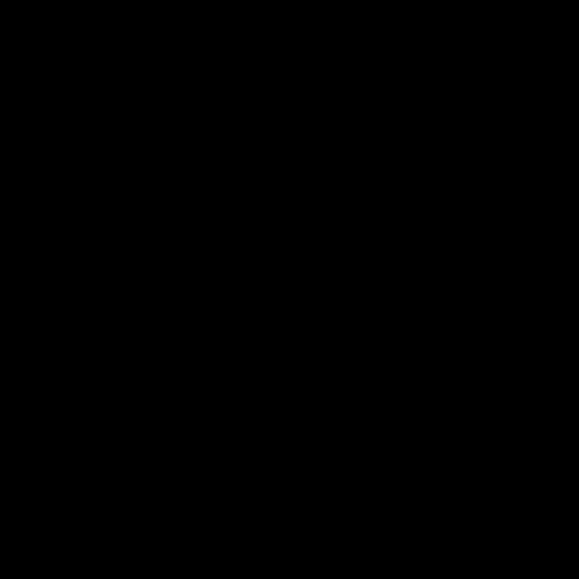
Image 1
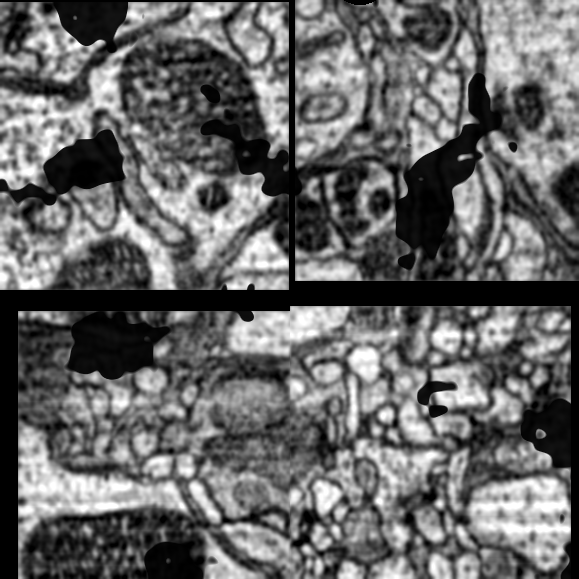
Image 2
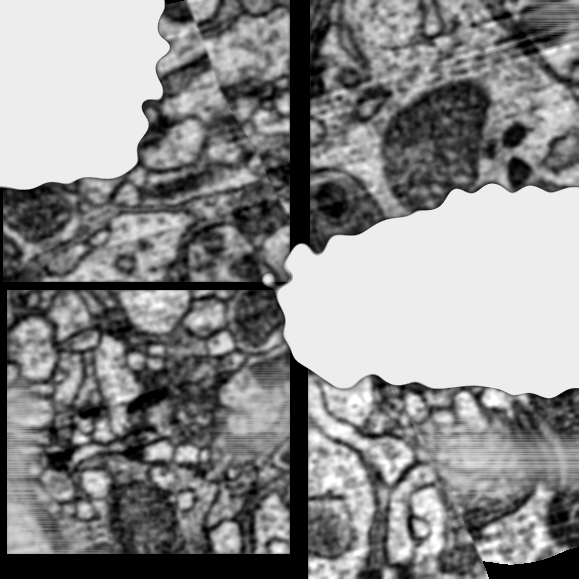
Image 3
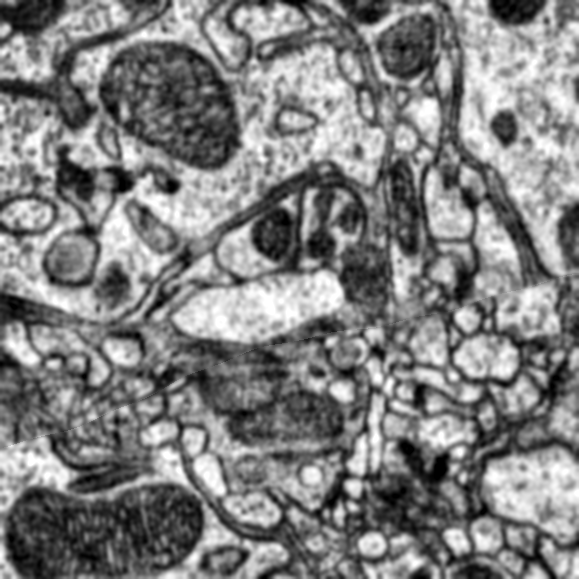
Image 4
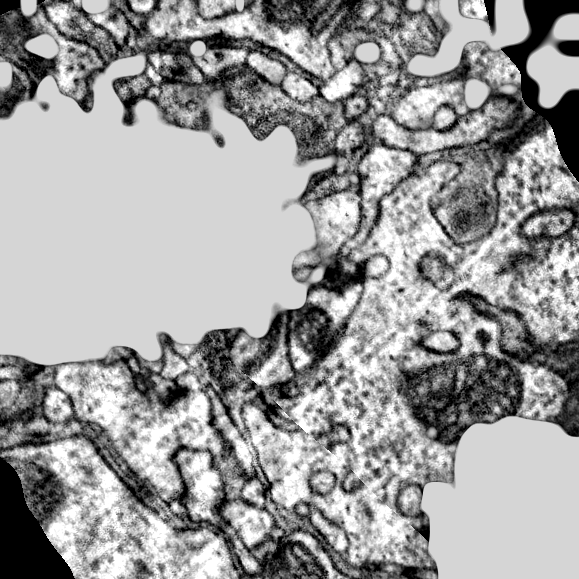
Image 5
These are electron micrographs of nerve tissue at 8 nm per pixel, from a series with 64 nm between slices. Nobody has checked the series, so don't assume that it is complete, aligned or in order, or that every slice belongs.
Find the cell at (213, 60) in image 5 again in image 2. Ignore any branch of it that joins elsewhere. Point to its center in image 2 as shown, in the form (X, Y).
(265, 545)

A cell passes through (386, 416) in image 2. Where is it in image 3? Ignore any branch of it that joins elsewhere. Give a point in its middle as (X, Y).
(84, 420)

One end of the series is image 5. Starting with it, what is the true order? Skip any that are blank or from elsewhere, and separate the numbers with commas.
5, 3, 4, 2

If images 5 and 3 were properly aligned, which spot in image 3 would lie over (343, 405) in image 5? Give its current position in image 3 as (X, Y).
(458, 36)

